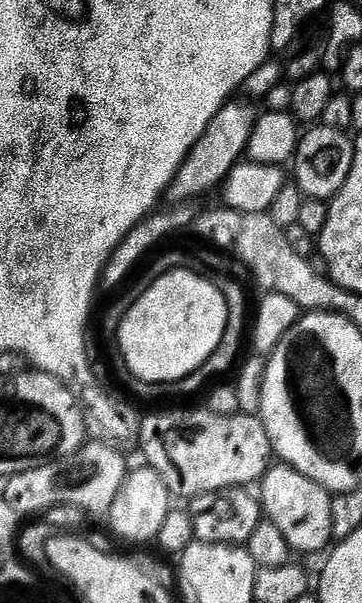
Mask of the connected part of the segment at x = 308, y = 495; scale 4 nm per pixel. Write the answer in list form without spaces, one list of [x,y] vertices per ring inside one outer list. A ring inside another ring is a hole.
[[[285,465],[271,466],[260,480],[261,487],[260,502],[265,518],[274,523],[280,533],[284,533],[292,550],[314,555],[317,551],[325,552],[331,546],[334,539],[331,492],[316,481],[304,477],[304,473],[300,473],[295,467]]]

